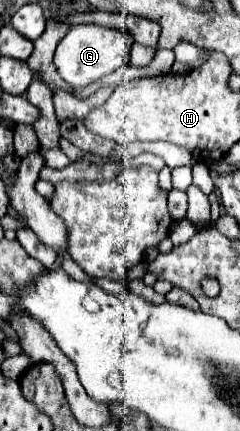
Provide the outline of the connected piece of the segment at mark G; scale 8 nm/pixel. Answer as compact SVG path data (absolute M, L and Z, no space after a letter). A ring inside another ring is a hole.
M94 23L72 25L70 31L66 33L66 37L56 47L54 65L58 69L58 75L68 85L72 85L74 89L86 87L86 85L94 83L94 81L98 81L100 77L114 73L118 67L128 65L132 43L134 43L134 39L126 31L100 27L100 25L94 25Z

